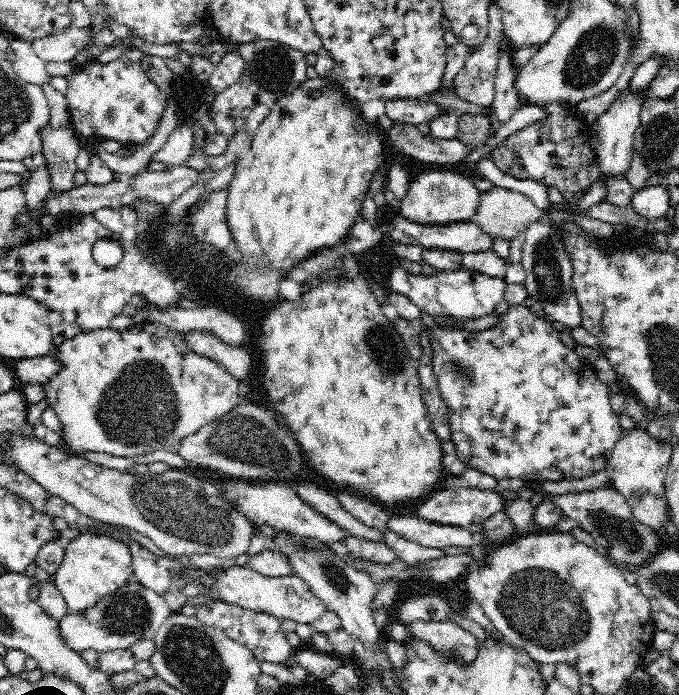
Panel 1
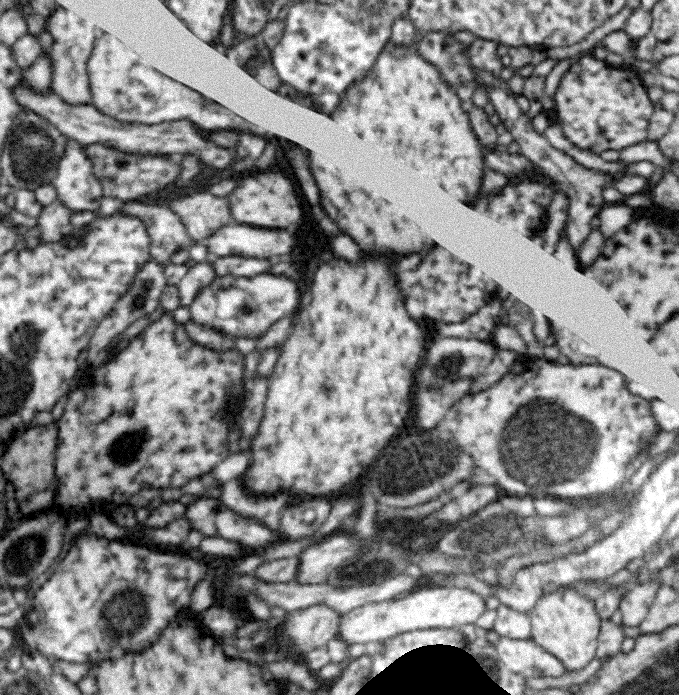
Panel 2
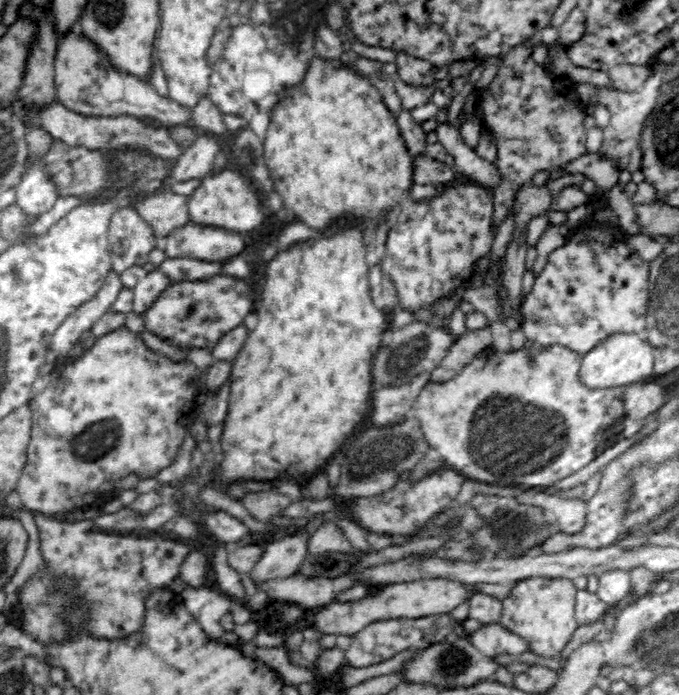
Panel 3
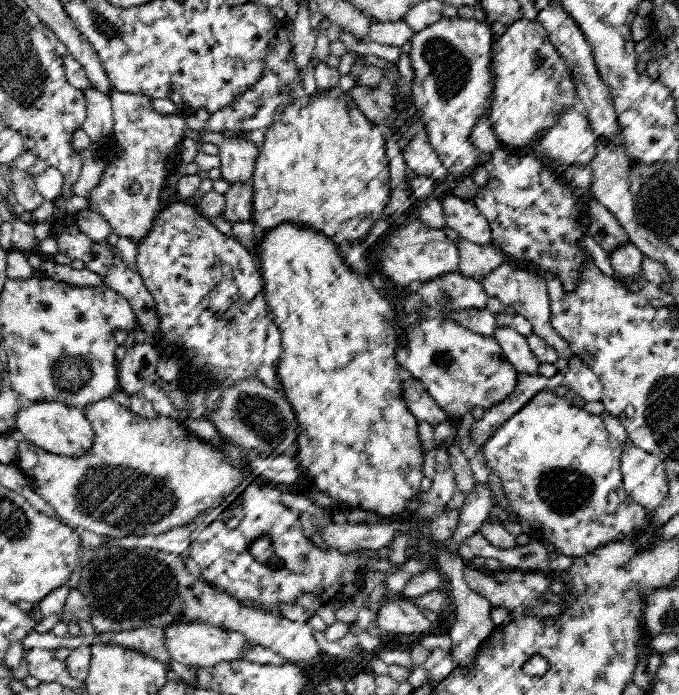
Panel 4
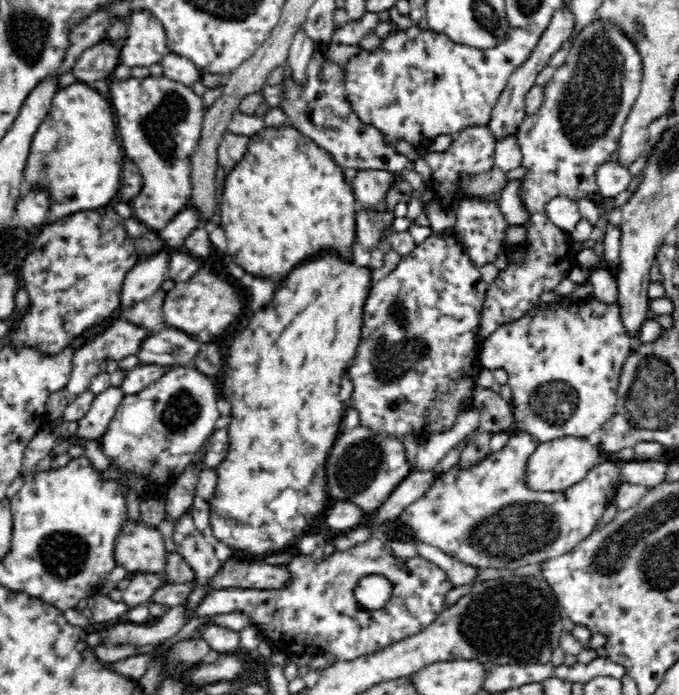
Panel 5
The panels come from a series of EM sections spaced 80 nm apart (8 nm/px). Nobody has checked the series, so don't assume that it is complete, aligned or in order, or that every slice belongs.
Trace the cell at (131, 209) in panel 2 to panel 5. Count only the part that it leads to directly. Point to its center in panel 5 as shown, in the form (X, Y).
(119, 339)

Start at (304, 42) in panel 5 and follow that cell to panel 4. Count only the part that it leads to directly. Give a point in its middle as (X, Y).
(305, 41)

